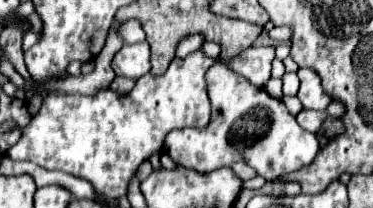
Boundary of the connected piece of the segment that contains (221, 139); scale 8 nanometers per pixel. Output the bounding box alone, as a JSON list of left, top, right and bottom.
[164,63,318,181]

